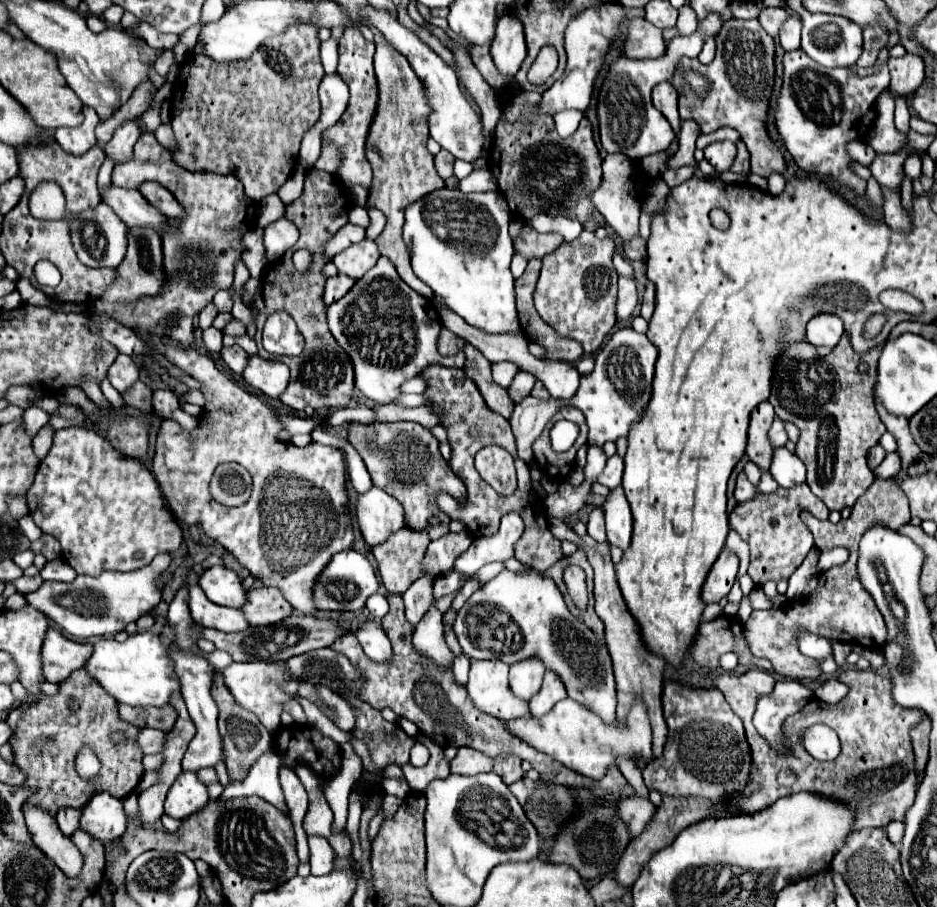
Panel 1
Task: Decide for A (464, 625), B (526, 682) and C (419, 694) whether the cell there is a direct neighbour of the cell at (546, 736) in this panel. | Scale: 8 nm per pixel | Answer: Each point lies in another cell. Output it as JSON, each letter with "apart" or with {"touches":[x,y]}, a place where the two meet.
{"A":{"touches":[590,710]},"B":"apart","C":{"touches":[553,757]}}

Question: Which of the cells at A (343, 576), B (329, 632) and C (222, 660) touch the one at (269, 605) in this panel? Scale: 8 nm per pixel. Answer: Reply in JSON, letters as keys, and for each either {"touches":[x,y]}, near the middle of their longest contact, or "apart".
{"A":"apart","B":{"touches":[271,624]},"C":"apart"}

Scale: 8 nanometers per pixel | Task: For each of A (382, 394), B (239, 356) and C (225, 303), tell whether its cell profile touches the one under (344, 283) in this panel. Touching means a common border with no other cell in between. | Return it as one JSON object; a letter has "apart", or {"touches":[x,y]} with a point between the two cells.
{"A":{"touches":[342,296]},"B":"apart","C":"apart"}

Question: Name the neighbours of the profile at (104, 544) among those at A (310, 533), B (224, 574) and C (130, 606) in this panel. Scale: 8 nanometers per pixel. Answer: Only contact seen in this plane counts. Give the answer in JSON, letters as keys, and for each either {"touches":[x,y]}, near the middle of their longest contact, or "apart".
{"A":{"touches":[165,501]},"B":"apart","C":{"touches":[123,571]}}

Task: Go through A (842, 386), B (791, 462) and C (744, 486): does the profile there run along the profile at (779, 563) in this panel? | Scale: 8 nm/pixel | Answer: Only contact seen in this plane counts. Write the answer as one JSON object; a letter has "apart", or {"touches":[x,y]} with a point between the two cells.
{"A":{"touches":[817,496]},"B":{"touches":[792,486]},"C":{"touches":[746,501]}}

